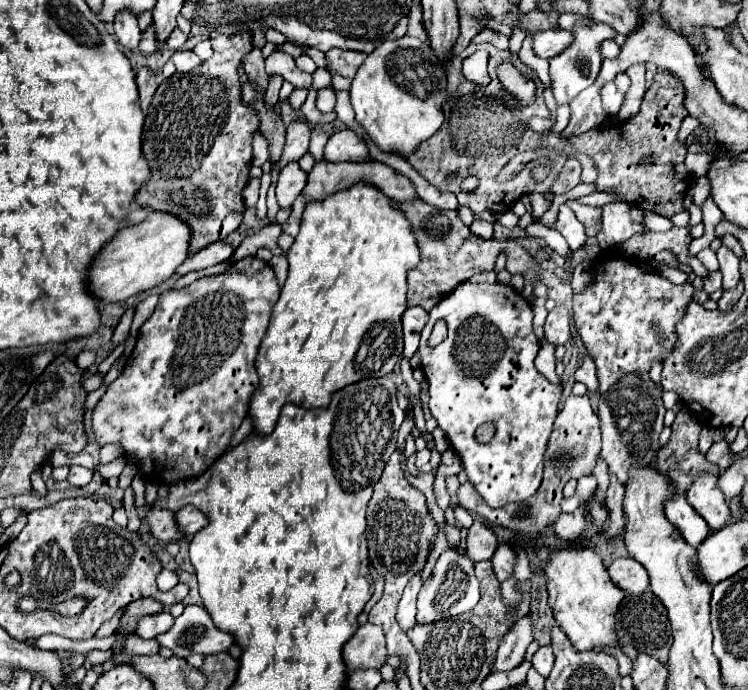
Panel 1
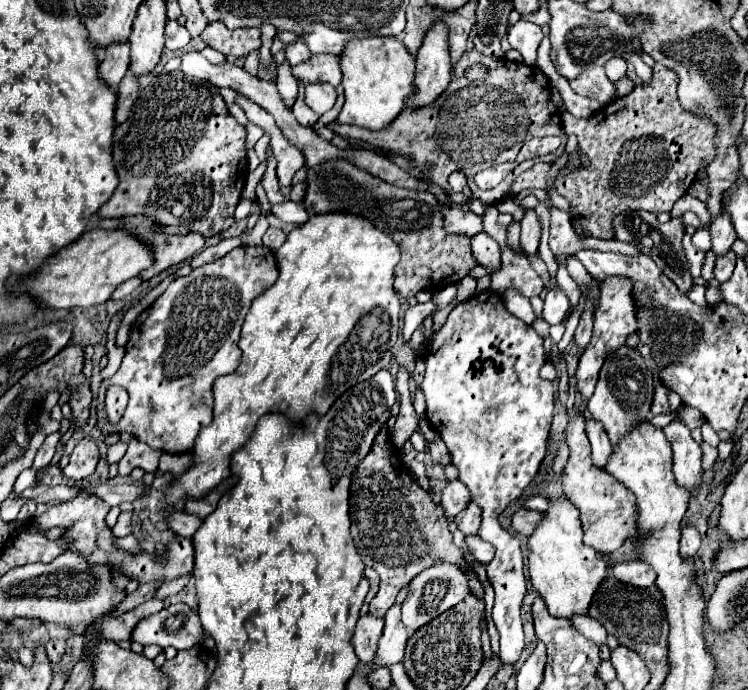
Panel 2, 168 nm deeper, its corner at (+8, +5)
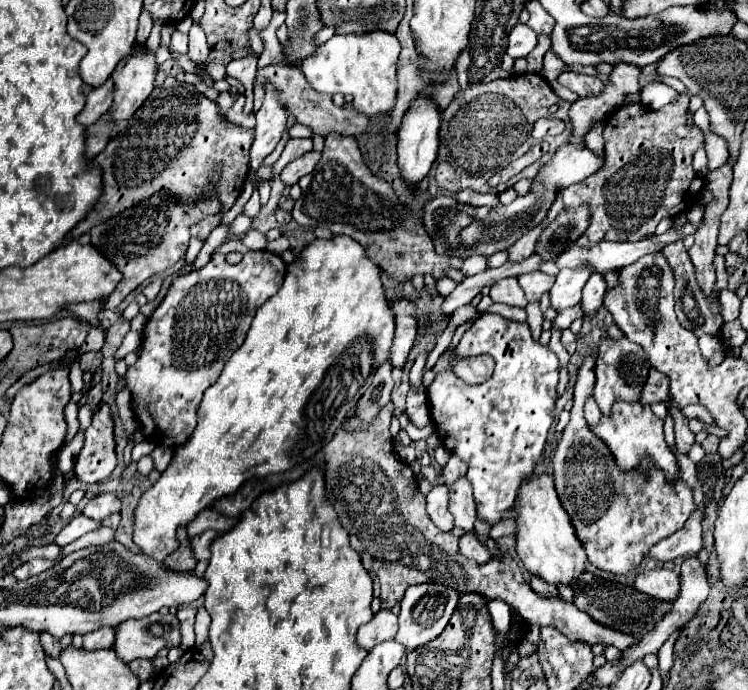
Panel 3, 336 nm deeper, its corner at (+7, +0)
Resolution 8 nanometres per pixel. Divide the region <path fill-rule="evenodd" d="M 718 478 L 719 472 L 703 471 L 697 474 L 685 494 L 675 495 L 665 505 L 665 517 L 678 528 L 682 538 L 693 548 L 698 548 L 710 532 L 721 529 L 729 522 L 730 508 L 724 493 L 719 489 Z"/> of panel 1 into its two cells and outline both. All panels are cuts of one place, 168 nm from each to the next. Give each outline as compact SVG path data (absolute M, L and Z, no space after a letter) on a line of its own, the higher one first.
M703 471L697 474L692 486L686 491L686 500L705 519L711 532L726 526L730 518L730 508L724 493L719 489L719 472Z
M677 494L670 499L664 512L667 520L678 528L682 538L693 548L698 548L705 537L710 535L710 526L688 503L685 494Z

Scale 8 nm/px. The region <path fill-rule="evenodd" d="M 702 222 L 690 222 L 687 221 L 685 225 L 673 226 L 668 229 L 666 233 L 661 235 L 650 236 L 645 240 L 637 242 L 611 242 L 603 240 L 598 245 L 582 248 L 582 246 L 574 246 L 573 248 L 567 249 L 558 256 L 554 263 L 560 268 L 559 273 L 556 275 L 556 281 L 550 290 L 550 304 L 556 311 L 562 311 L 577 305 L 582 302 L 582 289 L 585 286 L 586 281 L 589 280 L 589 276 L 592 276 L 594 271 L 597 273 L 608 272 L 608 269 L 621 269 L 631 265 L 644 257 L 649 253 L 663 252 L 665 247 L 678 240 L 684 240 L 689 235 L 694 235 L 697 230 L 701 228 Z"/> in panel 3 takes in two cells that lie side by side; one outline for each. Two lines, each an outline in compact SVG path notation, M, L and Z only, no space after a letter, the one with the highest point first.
M687 221L685 225L682 226L673 226L671 229L668 229L666 233L661 235L650 236L650 238L645 238L645 240L637 241L637 242L611 242L608 240L603 240L598 245L582 248L582 246L574 246L573 248L567 249L561 253L561 256L558 256L554 263L560 269L564 268L574 268L574 266L579 266L581 264L589 264L593 266L594 271L597 273L605 273L608 272L608 269L621 269L627 267L627 265L631 265L640 259L640 257L644 257L649 253L657 253L663 252L665 247L672 244L678 240L684 240L689 235L694 235L697 233L697 230L701 228L702 222L690 222Z
M589 264L560 269L550 290L550 304L553 309L562 311L582 302L582 289L593 273L594 268Z

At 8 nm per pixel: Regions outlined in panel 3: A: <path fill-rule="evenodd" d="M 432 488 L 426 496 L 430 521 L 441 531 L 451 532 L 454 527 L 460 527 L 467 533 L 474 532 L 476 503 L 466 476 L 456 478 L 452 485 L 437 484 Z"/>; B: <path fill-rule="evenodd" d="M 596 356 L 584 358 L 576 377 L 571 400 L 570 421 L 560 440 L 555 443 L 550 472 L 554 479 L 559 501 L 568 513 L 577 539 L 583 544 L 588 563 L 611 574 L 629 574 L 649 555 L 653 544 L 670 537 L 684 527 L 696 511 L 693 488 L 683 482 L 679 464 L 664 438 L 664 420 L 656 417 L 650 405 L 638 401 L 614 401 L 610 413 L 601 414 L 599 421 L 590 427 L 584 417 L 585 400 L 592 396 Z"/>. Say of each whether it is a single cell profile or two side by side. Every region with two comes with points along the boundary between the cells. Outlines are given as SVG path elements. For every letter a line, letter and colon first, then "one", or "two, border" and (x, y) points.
A: two, border (448, 485), (447, 506), (456, 526)
B: two, border (591, 427), (623, 471), (632, 470), (647, 457), (668, 480), (672, 481), (679, 476)

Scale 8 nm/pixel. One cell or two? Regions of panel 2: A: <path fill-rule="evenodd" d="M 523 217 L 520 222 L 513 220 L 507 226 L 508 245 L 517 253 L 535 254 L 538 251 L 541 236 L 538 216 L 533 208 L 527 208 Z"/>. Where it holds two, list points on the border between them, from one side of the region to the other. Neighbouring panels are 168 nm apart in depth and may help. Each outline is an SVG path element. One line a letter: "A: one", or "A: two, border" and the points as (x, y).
A: two, border (520, 222), (519, 243), (522, 251)

